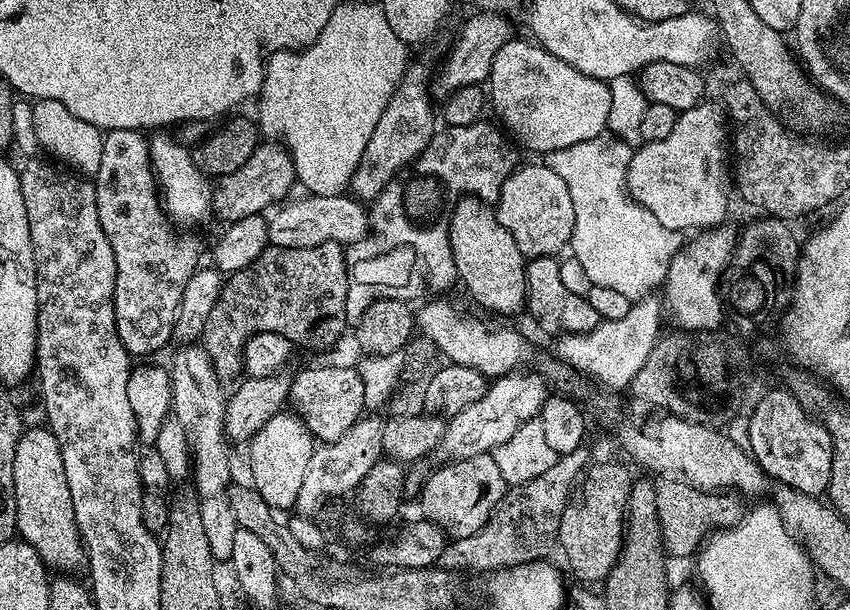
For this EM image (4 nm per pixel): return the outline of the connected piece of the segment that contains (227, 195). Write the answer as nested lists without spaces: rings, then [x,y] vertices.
[[[262,142],[250,156],[250,162],[246,162],[246,166],[242,166],[242,170],[234,170],[234,174],[219,177],[214,188],[215,215],[220,215],[224,222],[231,222],[247,216],[259,216],[267,213],[269,209],[279,205],[285,199],[283,196],[296,183],[295,164],[284,144]]]

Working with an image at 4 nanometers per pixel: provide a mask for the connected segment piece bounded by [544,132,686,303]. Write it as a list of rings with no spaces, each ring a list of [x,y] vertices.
[[[605,132],[586,142],[547,153],[544,163],[561,175],[574,204],[575,226],[569,249],[573,259],[585,267],[592,285],[621,292],[633,303],[651,295],[668,276],[669,263],[686,242],[685,233],[662,226],[658,218],[646,210],[628,192],[629,166],[633,149],[616,135]]]

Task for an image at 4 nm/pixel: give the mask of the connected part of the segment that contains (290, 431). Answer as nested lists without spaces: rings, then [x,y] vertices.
[[[285,410],[280,412],[258,434],[247,441],[248,468],[252,471],[251,487],[258,494],[262,494],[265,502],[275,510],[282,508],[295,509],[298,490],[302,490],[302,482],[306,479],[306,470],[312,461],[314,451],[314,437],[303,420],[295,411]]]

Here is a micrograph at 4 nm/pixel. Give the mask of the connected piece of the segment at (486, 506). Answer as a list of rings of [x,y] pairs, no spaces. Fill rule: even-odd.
[[[492,454],[441,463],[420,492],[423,519],[443,528],[449,537],[472,536],[483,530],[506,493],[502,472]]]

